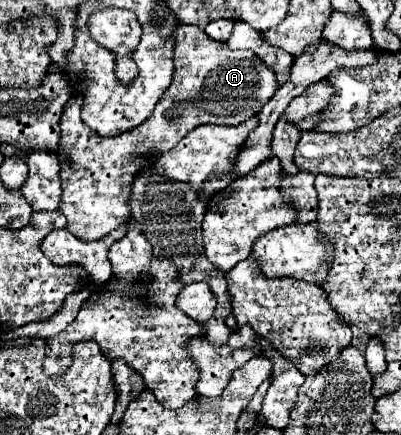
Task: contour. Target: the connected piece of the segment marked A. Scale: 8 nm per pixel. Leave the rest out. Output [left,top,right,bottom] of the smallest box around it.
[59,24,277,240]

